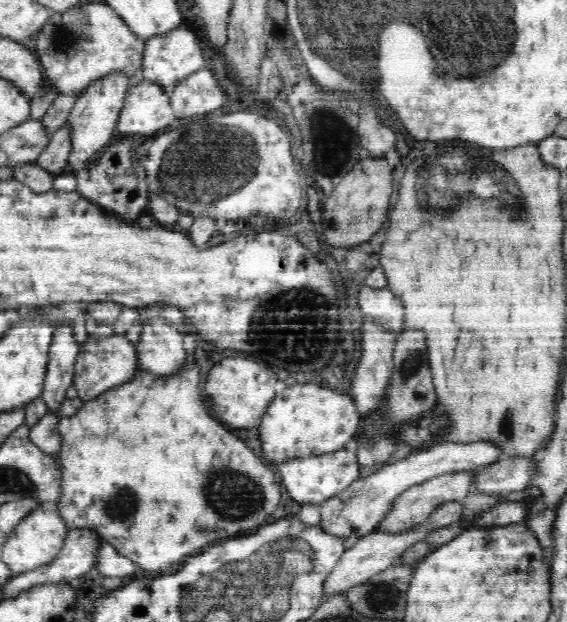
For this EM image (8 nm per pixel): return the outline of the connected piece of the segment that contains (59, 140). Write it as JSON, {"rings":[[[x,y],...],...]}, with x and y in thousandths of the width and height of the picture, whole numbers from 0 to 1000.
{"rings":[[[115,198],[108,207],[92,212],[79,243],[60,262],[60,267],[90,278],[92,285],[120,277],[127,232],[123,230],[123,211],[116,204],[118,201],[120,198]]]}

